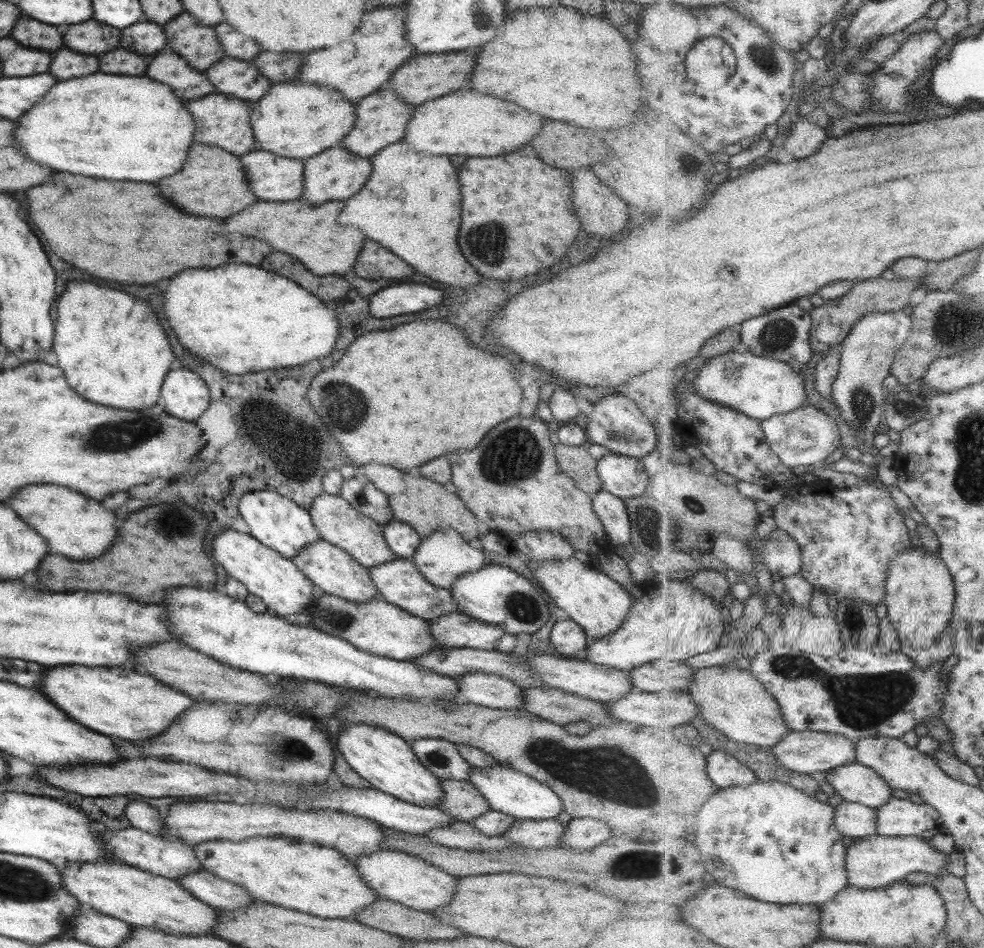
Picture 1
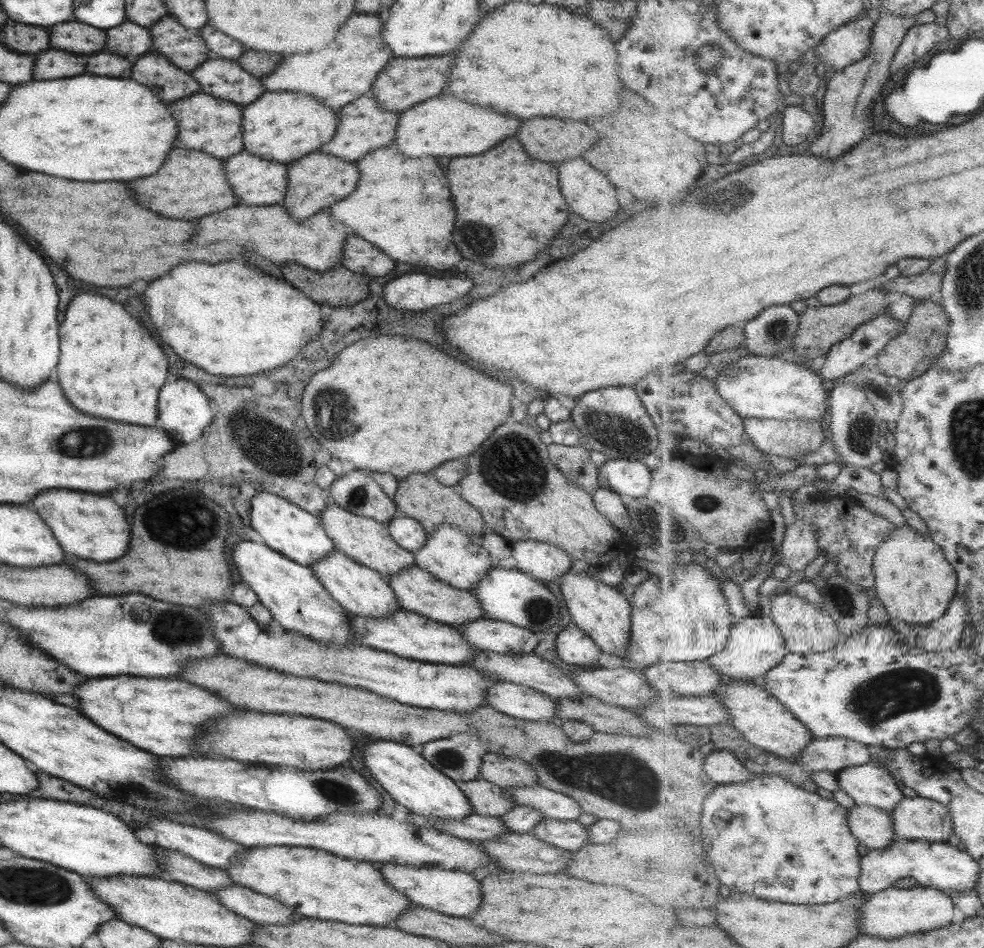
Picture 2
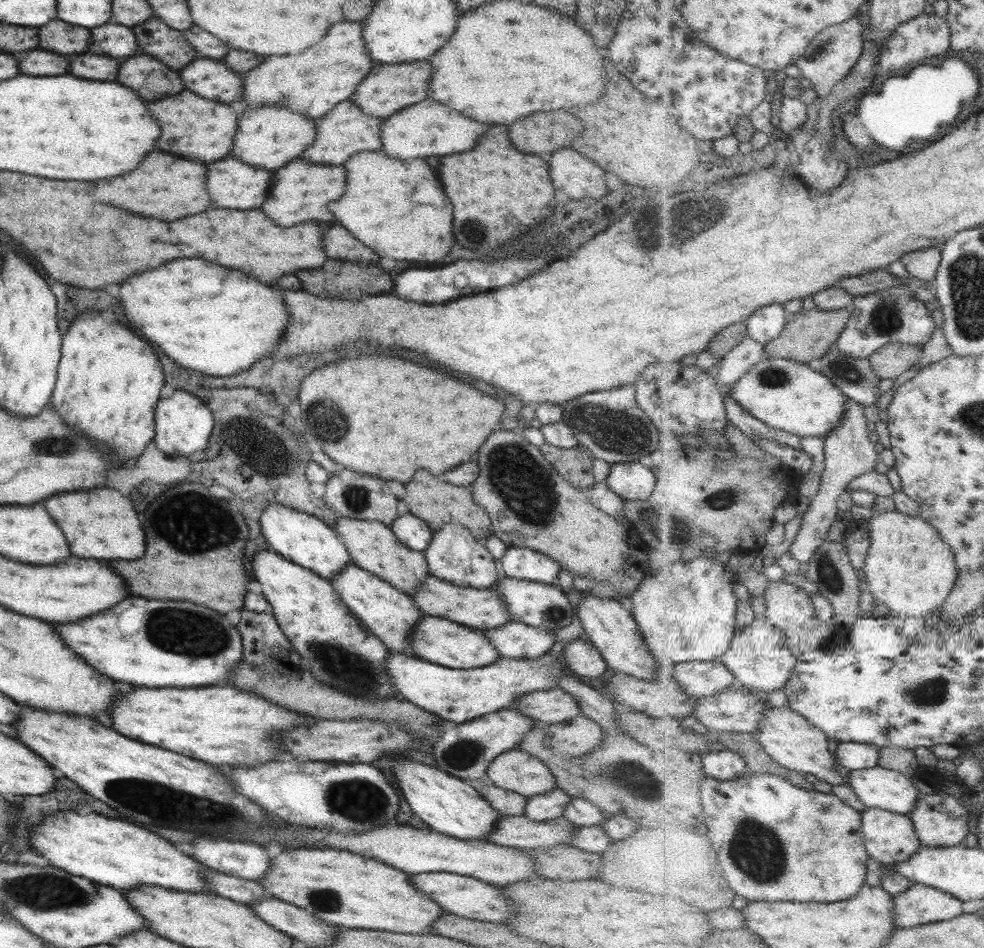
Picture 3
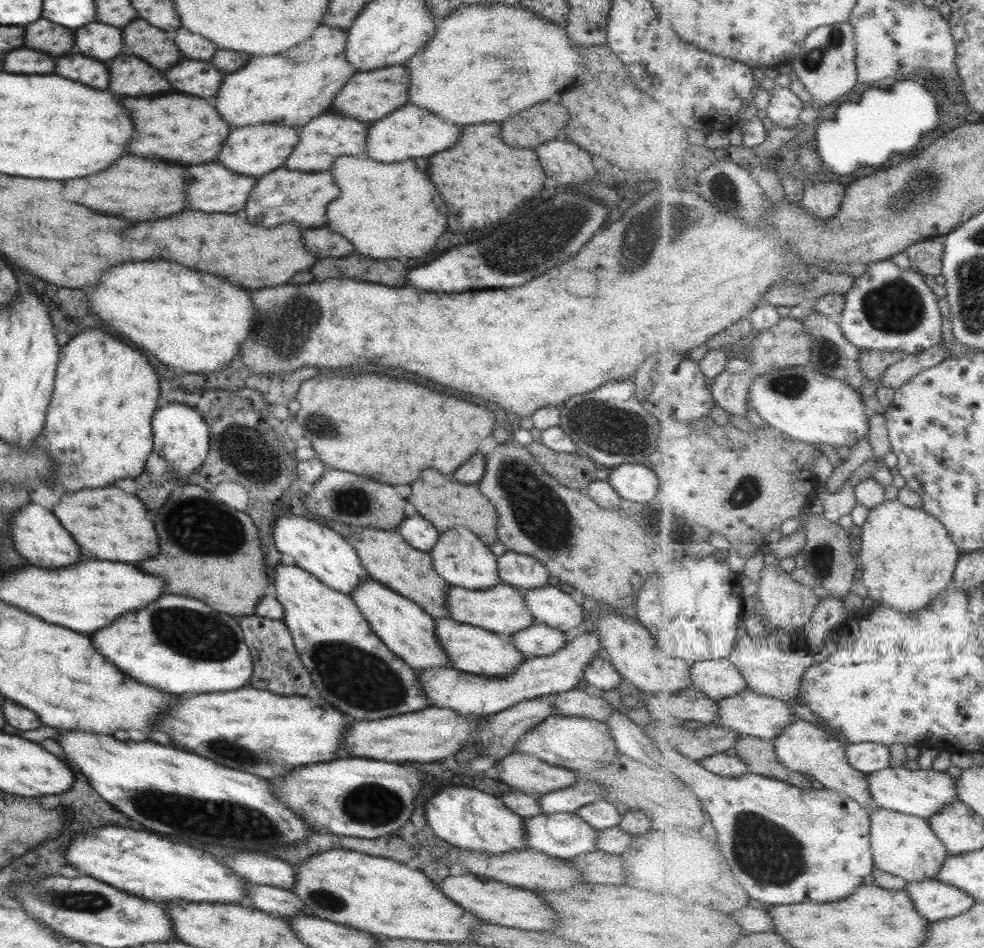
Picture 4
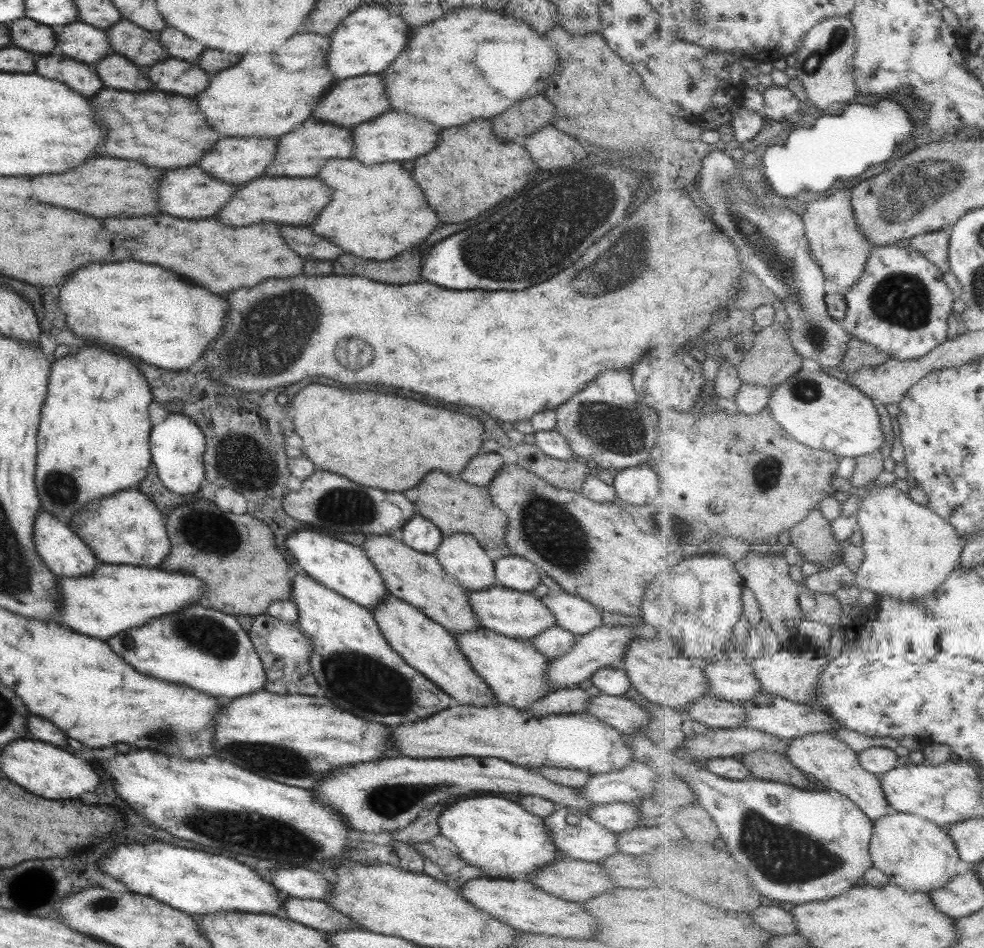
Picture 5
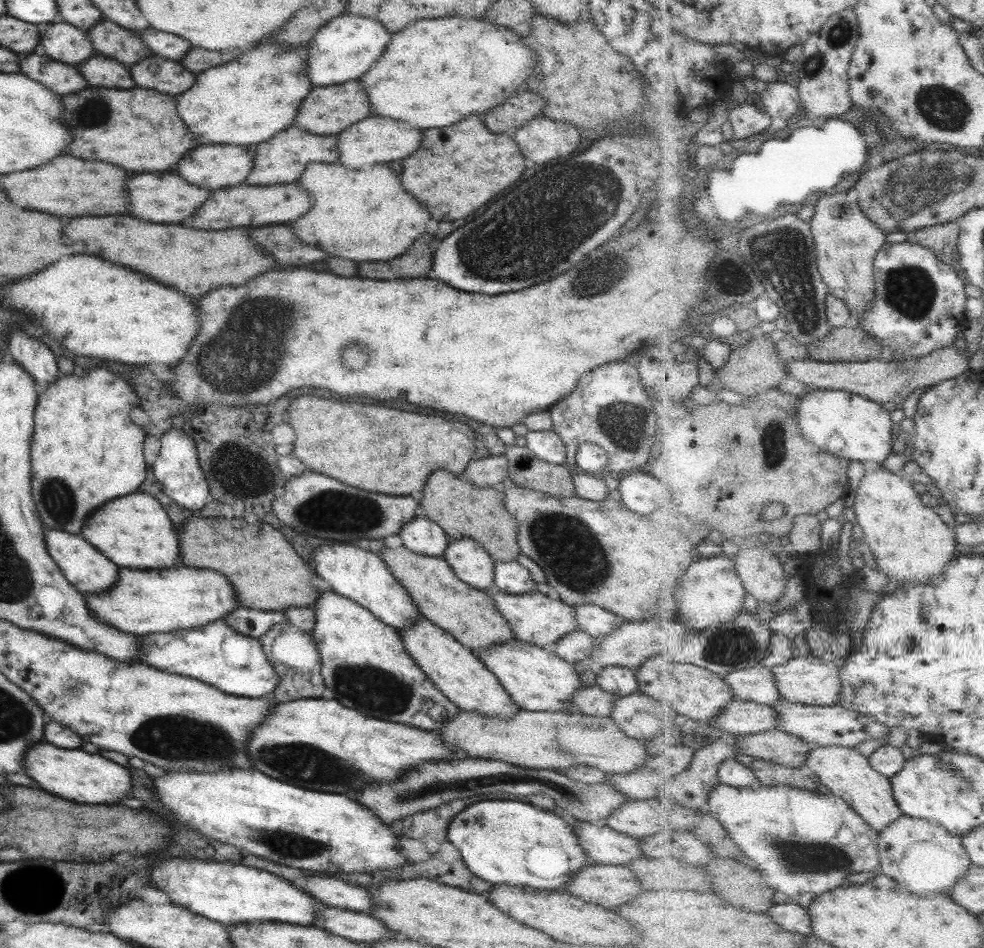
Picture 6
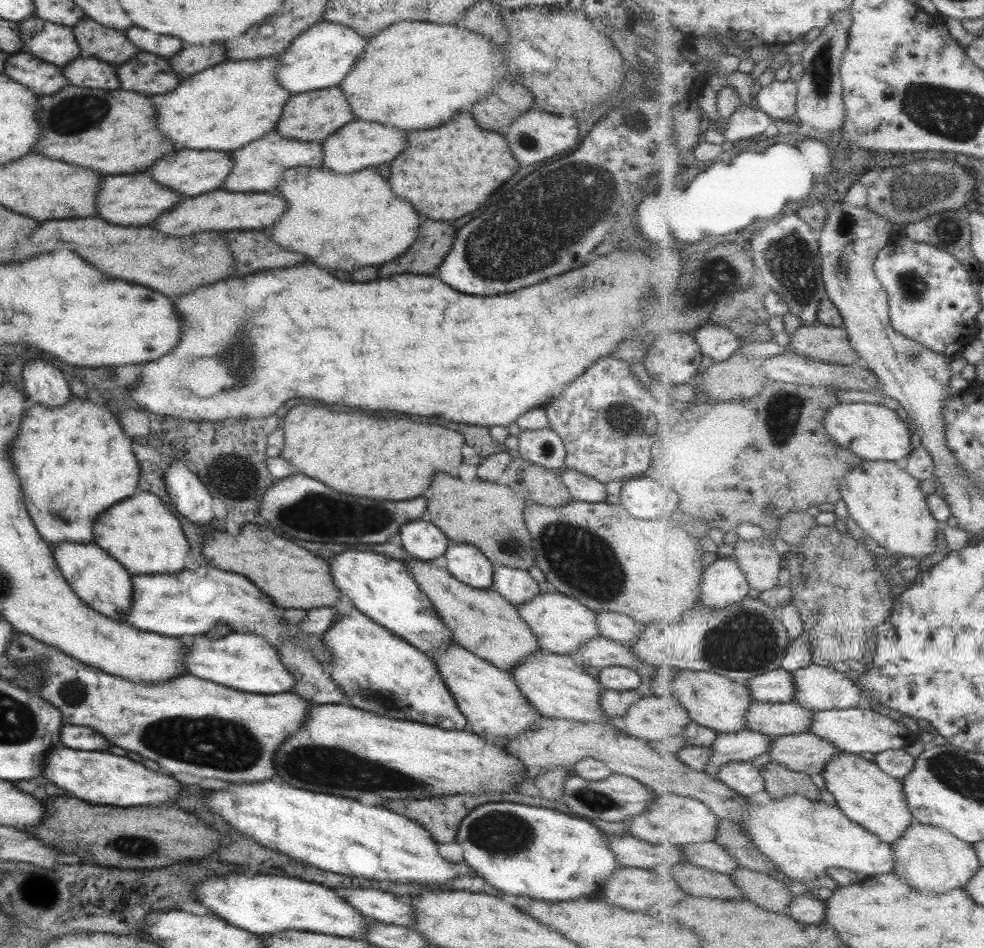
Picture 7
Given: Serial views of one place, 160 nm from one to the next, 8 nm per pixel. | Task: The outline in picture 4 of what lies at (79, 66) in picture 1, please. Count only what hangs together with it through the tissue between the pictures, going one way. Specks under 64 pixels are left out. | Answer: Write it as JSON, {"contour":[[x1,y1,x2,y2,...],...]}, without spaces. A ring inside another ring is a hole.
{"contour":[[24,46,2,54,2,71,7,74,53,74,56,58]]}

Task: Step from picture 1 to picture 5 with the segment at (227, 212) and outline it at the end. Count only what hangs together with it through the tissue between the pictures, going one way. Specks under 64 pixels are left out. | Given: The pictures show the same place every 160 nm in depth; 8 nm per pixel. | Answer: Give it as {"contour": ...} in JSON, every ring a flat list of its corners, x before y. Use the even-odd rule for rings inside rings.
{"contour":[[93,158,61,174,31,178,31,190,37,194,39,202,71,208,93,218,115,218,115,216,135,218,159,212,155,198,155,182,161,176,163,170,147,168,131,160]]}

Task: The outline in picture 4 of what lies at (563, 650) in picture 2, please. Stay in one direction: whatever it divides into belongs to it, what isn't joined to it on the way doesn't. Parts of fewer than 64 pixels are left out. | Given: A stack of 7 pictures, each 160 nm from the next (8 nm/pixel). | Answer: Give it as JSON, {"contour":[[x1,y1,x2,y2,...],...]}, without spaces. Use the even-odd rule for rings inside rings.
{"contour":[[602,649,587,661,582,670,582,678,587,684,601,691,611,690,621,682,620,674,612,667,611,661]]}

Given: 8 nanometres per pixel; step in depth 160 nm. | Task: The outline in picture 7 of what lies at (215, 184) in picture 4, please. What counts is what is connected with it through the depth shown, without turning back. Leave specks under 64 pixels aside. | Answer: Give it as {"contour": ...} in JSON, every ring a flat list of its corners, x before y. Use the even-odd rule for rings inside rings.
{"contour":[[125,174,125,176,107,176,101,184,101,196,97,196,97,216,117,226,147,226,167,212,171,206,179,204,181,196,155,184,149,174]]}

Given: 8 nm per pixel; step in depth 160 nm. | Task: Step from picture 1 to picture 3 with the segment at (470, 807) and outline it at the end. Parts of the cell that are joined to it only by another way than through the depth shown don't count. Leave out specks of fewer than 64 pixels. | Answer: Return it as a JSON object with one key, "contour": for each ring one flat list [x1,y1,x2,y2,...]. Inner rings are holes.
{"contour":[[476,784,481,798,498,814,498,816,521,815,526,803,526,797,513,791,499,788,495,785]]}

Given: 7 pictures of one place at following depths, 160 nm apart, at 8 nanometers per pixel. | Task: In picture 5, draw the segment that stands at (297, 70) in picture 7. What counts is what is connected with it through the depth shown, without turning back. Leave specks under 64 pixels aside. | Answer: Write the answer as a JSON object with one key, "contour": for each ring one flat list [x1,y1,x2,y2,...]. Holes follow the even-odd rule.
{"contour":[[361,6,359,10,351,12,331,34,327,62,334,80,374,75,385,70,389,62,393,62,403,50,403,46,408,43,407,32,407,24,397,18,397,14,391,14,389,10,383,10,379,6]]}

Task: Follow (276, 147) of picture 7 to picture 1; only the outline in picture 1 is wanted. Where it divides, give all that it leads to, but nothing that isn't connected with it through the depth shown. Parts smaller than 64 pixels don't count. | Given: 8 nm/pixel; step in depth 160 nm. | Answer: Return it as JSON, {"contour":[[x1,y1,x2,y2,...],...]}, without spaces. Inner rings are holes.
{"contour":[[382,87,375,94,369,94,354,102,354,105,356,107,355,125,352,126,347,136,342,138,339,147,343,147,359,158,365,158,365,156,369,158,377,154,383,146,403,140,405,127,411,121,414,107,399,100,395,92,391,92,388,87]]}

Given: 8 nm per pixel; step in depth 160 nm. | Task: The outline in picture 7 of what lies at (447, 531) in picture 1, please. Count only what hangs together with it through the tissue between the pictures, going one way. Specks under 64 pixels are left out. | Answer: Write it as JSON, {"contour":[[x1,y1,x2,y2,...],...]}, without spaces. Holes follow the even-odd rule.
{"contour":[[453,544,442,554,445,569,458,582,477,590,491,589,493,564,471,544]]}

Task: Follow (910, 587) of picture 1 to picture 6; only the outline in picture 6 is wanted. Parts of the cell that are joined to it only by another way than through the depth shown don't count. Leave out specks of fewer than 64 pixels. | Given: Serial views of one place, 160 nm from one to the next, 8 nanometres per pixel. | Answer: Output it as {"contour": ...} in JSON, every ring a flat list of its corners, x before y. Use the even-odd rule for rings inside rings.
{"contour":[[881,463,881,467,865,472,861,478,851,508,878,571,891,581,927,584,945,573,947,565,958,555,960,544,956,531,935,508,923,504,911,483,908,477,889,472]]}

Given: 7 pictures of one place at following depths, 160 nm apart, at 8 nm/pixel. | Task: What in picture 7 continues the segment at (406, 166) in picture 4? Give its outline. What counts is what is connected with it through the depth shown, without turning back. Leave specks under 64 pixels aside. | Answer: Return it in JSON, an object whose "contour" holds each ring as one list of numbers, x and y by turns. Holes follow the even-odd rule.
{"contour":[[295,166,285,170,279,178,277,186,281,198,289,202,287,212,279,218,279,222,271,228,271,238,289,250,305,254,313,264,321,264,327,270,351,270,353,266,375,266,381,262,389,262,395,256,403,254,409,244,417,236,419,216,411,204,397,198,385,178,381,178,375,170,365,168,355,174,331,174,321,168,305,168]]}

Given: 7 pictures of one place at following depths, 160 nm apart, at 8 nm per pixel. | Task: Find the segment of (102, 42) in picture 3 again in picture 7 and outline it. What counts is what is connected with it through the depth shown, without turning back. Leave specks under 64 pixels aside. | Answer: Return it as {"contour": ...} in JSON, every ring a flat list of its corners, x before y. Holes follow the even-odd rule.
{"contour":[[30,16,17,23,23,52,29,52,49,64,62,67,80,54,70,28]]}

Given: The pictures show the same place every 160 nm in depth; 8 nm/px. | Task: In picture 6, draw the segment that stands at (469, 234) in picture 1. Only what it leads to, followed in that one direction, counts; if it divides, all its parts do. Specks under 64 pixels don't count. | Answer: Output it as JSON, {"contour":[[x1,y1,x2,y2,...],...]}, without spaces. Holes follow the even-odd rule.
{"contour":[[467,116,447,128,423,130,421,148,403,160,401,184,431,218,443,220,445,216,445,220,459,220,511,186,523,170,525,160,515,142,501,134,487,132,481,120]]}

